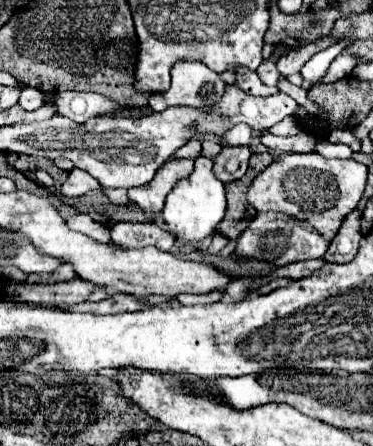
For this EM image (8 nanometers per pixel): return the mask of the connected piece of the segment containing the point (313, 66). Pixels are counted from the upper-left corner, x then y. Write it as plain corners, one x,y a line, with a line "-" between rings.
351,38
351,40
345,40
345,42
333,44
333,46
329,46
327,50
315,54
315,56
301,68
303,80
307,80
307,82
319,82
319,80
325,76
325,72
327,72
329,64
333,62
333,58
335,58
345,46
349,46
349,44
353,44
353,42
355,42
355,40

